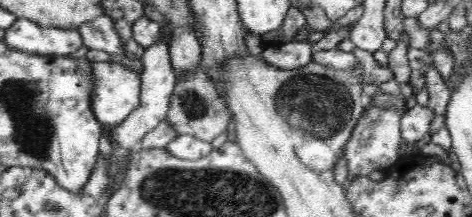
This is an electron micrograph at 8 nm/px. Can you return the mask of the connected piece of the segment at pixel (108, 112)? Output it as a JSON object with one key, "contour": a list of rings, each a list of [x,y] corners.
{"contour":[[[88,61],[88,101],[95,119],[103,126],[122,122],[139,103],[140,74],[117,61]]]}

